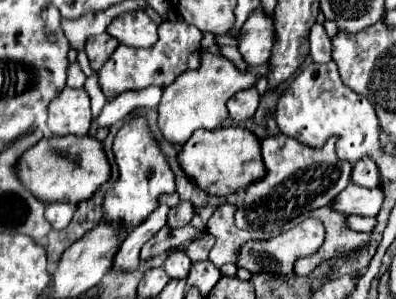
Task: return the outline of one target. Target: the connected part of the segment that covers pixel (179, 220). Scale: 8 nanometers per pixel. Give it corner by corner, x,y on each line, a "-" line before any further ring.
181,201
175,209
169,211
169,215
167,215
167,227
169,227
169,229
185,227
185,225
189,225
191,217
193,217
193,205

